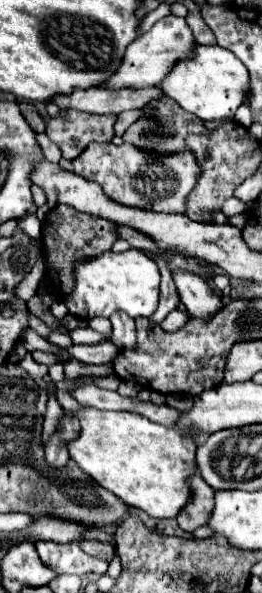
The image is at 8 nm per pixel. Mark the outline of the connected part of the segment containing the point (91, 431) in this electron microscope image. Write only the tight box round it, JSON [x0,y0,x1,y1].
[66,407,196,519]

